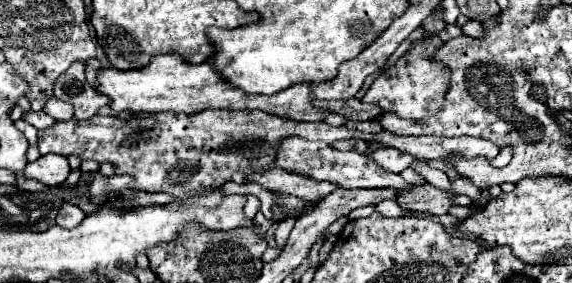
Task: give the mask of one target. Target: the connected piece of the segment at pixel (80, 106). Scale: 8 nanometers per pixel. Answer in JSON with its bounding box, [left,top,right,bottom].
[55,62,111,120]

